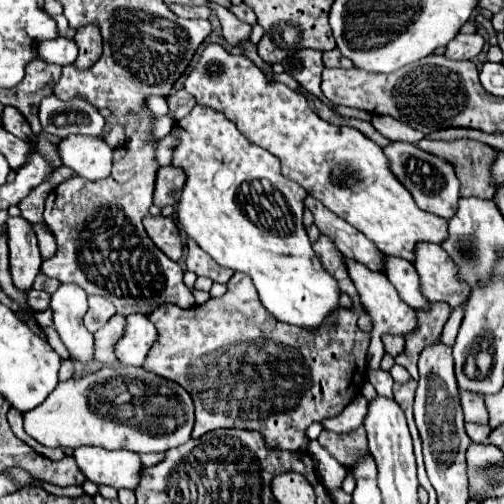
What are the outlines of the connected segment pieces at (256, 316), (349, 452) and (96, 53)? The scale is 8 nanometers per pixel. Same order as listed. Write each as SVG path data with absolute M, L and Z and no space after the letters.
M321 236L313 244L313 250L317 252L323 268L333 274L333 278L339 282L339 288L353 300L351 308L337 308L337 312L333 312L331 322L335 322L335 328L331 322L325 322L321 324L321 328L317 328L317 332L305 332L305 328L281 324L281 320L277 320L261 304L249 276L241 272L235 272L235 276L227 282L227 292L221 298L209 298L205 304L197 304L193 308L163 304L149 314L149 320L157 328L157 340L147 354L143 368L181 384L191 394L195 402L193 438L199 438L205 432L217 428L245 428L259 430L267 444L279 450L307 450L307 428L313 422L337 416L349 404L349 400L353 400L361 392L361 386L365 382L367 348L371 334L363 332L357 326L357 318L361 314L357 290L347 276L341 252L327 236Z
M363 425L349 434L335 434L335 432L323 430L317 442L343 466L351 466L359 450L361 454L369 453L367 433Z
M85 26L81 30L75 32L73 36L77 48L79 48L79 56L75 60L75 68L91 68L99 56L101 56L101 34L99 34L99 28L97 26Z

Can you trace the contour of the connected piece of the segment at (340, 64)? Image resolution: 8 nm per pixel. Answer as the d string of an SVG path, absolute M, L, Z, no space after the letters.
M337 48L323 52L323 64L327 68L353 68L353 64L341 56L341 52L337 52Z

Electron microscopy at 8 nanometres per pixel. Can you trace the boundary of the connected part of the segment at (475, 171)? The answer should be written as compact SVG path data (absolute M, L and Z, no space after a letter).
M421 140L417 142L421 150L427 150L435 156L449 160L455 168L455 174L461 182L461 196L477 196L491 200L495 188L491 184L489 166L495 158L495 150L487 144L473 140L455 140L455 142L435 142Z

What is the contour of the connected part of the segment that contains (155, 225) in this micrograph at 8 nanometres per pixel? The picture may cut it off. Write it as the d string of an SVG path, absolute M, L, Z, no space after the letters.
M145 216L143 226L153 240L153 244L165 252L171 260L179 260L183 254L183 244L179 236L179 228L171 216Z

